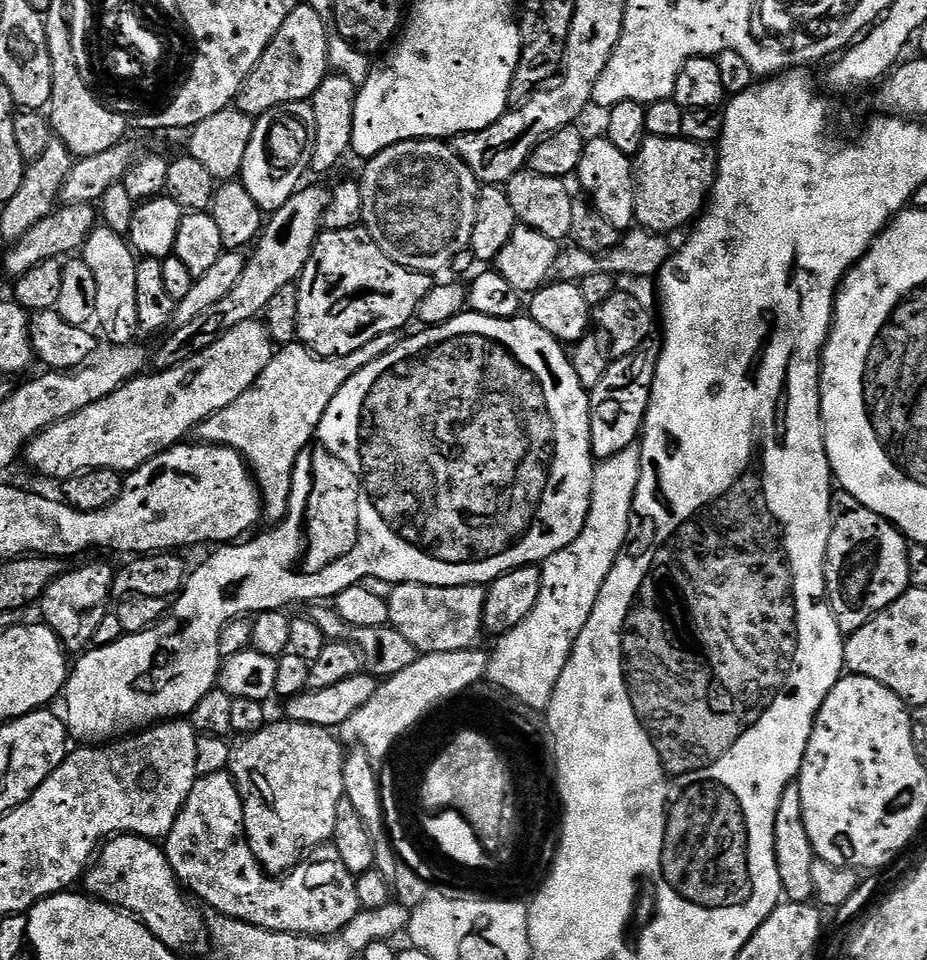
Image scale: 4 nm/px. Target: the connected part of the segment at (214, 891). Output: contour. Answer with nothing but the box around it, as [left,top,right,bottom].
[162,771,362,938]

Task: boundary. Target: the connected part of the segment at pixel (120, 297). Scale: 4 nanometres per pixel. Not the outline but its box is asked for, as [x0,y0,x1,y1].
[82,226,140,345]

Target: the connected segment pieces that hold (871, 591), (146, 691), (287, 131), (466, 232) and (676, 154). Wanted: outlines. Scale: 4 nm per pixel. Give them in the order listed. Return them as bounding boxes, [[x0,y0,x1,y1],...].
[[824,491,909,634],[62,310,594,746],[238,102,314,212],[358,140,481,274],[634,137,717,234]]

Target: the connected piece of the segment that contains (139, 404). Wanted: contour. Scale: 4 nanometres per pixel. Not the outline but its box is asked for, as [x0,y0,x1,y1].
[26,319,274,482]

